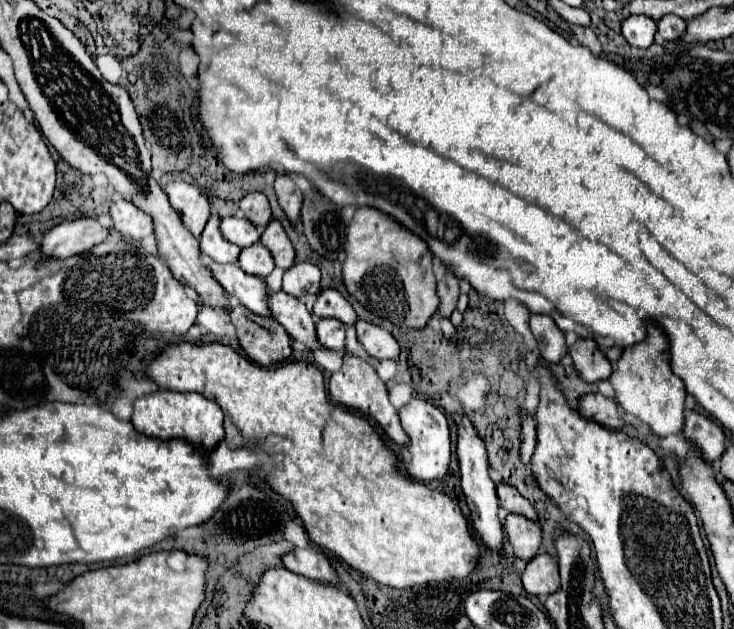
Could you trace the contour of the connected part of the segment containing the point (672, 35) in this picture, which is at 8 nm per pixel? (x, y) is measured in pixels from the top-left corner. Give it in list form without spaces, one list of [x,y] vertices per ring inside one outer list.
[[[663,16],[661,22],[657,22],[657,32],[667,40],[667,42],[675,42],[681,38],[681,34],[685,32],[685,22],[679,16]]]

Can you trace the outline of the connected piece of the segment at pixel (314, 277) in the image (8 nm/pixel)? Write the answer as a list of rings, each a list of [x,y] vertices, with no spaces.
[[[295,264],[283,276],[283,292],[301,298],[303,294],[317,294],[321,272],[315,264]]]

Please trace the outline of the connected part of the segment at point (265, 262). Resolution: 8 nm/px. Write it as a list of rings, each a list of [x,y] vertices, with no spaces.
[[[257,242],[257,244],[241,250],[239,266],[241,266],[247,274],[269,276],[269,274],[275,270],[275,260],[273,260],[271,252],[269,252],[261,242]]]

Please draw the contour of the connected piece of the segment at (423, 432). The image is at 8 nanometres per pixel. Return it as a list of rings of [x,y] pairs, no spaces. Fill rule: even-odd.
[[[413,398],[407,406],[403,406],[399,410],[399,418],[401,418],[401,426],[405,428],[405,432],[411,436],[411,468],[401,466],[409,476],[417,478],[419,482],[433,482],[433,480],[443,480],[449,472],[449,462],[451,462],[451,438],[449,438],[449,426],[447,426],[447,418],[445,414],[419,398]]]

